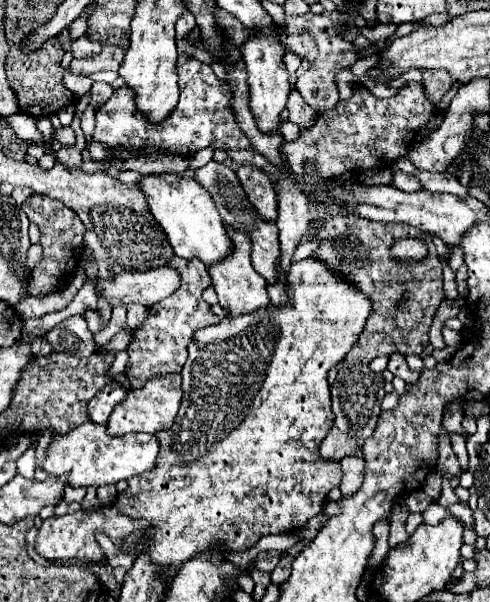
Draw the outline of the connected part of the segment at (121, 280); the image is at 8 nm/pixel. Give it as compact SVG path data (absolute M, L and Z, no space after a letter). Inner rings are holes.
M154 268L146 272L120 272L110 280L96 282L96 294L104 296L110 306L138 302L152 306L168 298L180 284L178 272L172 268Z

